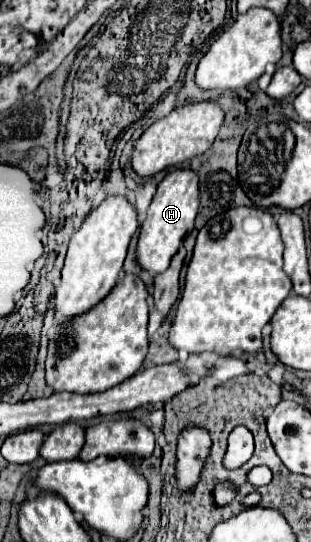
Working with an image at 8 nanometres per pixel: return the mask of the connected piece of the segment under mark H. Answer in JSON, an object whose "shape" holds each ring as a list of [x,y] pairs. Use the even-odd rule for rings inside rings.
{"shape":[[[189,169],[169,171],[163,181],[157,185],[157,193],[147,209],[147,217],[141,225],[139,241],[137,241],[137,263],[141,269],[157,275],[169,267],[171,257],[177,253],[185,235],[193,231],[195,215],[199,207],[199,179]]]}

